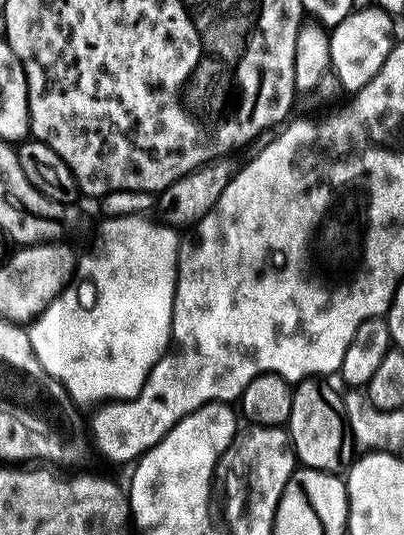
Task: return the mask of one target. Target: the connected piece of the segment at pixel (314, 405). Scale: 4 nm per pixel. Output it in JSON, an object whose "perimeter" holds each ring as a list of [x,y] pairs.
{"perimeter":[[[325,379],[296,382],[287,432],[289,442],[293,444],[293,455],[304,468],[340,474],[353,464],[355,446],[344,396],[340,392],[337,394],[329,383]]]}

